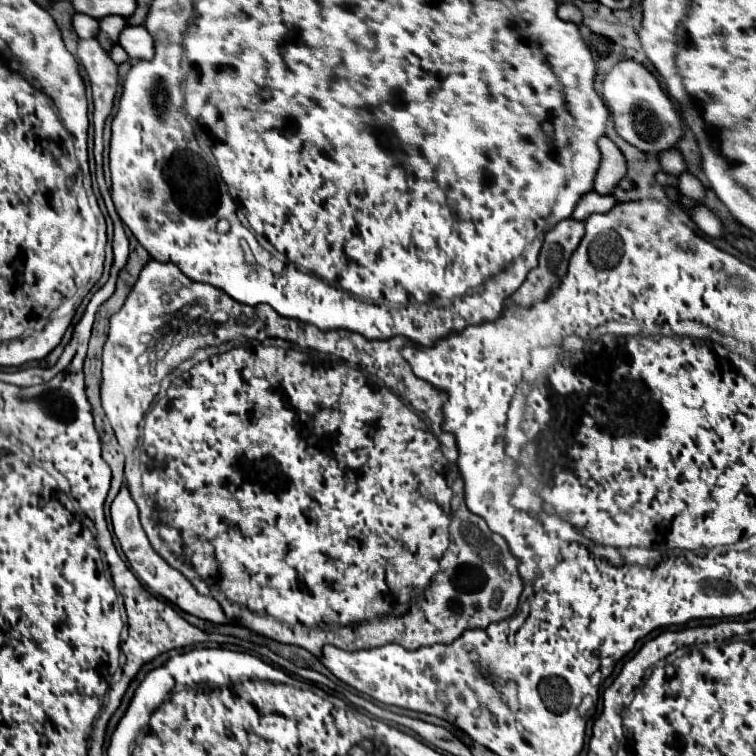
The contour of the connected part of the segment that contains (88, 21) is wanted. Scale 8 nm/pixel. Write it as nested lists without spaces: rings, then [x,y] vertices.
[[[76,13],[74,15],[74,31],[78,33],[80,39],[92,39],[92,37],[96,37],[98,29],[100,29],[98,19],[88,17],[84,13]]]

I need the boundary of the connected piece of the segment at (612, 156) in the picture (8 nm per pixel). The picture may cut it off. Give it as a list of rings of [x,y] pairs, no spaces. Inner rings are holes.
[[[600,137],[598,147],[602,153],[602,165],[594,181],[594,191],[598,191],[600,195],[606,195],[606,193],[612,193],[618,181],[626,175],[626,159],[622,151],[608,137]]]

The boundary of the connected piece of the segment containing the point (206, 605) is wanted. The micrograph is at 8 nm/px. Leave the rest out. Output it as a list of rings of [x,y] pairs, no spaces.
[[[122,483],[120,487],[120,493],[116,495],[116,499],[112,501],[112,507],[110,507],[110,517],[112,517],[112,527],[114,527],[114,535],[118,537],[120,541],[120,547],[126,555],[126,559],[130,561],[130,567],[132,571],[136,573],[136,577],[146,583],[146,587],[158,595],[162,595],[164,599],[168,599],[172,605],[176,605],[178,609],[190,613],[190,615],[196,615],[204,621],[212,621],[212,623],[218,623],[218,625],[226,625],[226,623],[236,623],[232,619],[228,619],[220,607],[220,603],[212,597],[204,597],[200,595],[194,585],[184,577],[180,575],[174,567],[170,567],[150,545],[142,525],[140,525],[140,519],[138,519],[138,507],[134,503],[134,499],[130,497],[130,491],[126,487],[126,483]]]

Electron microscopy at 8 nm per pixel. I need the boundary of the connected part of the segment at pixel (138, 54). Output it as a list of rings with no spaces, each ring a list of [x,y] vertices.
[[[128,25],[120,33],[120,45],[126,49],[130,59],[152,59],[154,45],[152,45],[152,35],[146,31],[146,27],[132,27]]]

